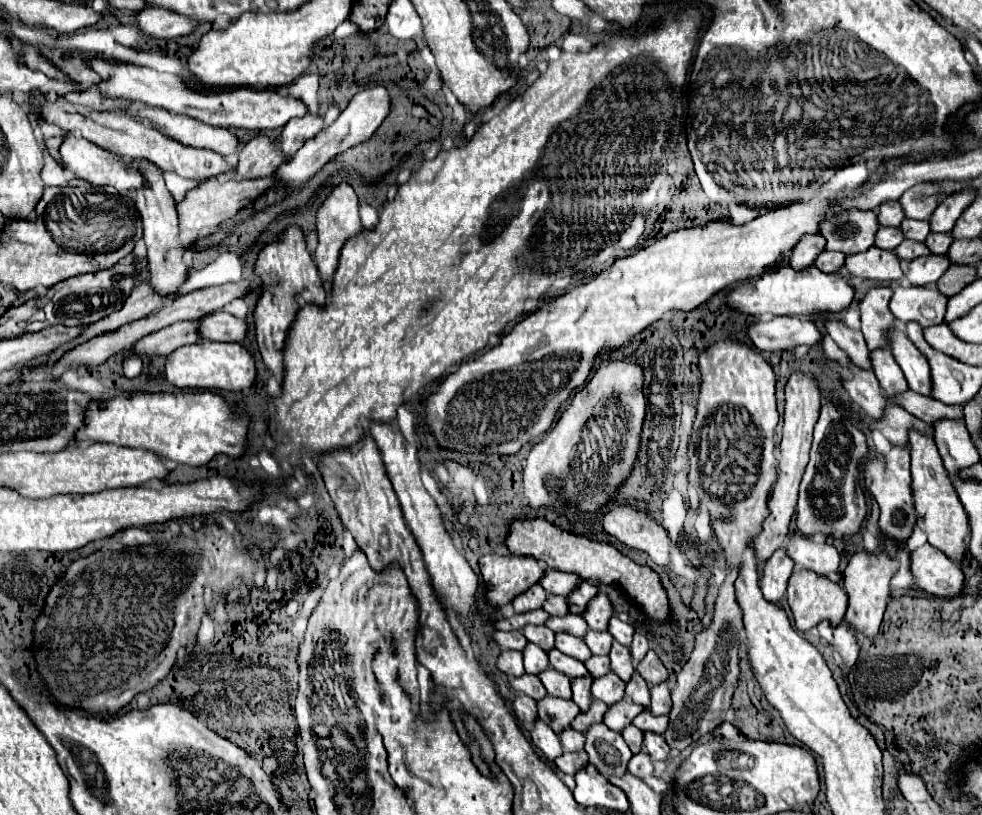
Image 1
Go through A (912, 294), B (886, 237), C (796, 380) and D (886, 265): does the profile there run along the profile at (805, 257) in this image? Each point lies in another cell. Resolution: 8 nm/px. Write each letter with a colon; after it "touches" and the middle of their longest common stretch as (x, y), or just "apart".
A: apart
B: apart
C: apart
D: apart

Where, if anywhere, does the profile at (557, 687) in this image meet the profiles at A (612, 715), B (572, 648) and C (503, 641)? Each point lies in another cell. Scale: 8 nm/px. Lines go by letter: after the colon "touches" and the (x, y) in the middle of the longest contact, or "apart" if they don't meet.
A: apart
B: apart
C: apart

